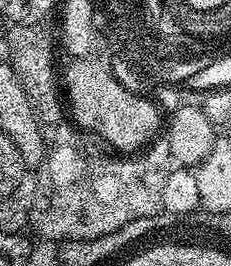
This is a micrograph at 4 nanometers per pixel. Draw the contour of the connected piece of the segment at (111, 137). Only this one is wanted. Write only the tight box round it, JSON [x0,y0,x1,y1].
[64,59,164,153]

